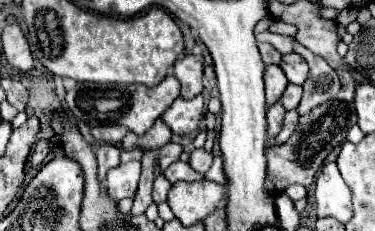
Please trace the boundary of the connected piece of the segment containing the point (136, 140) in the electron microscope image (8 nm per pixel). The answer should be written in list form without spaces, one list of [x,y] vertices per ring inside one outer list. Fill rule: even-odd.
[[[159,118],[155,120],[153,128],[147,130],[145,134],[133,134],[127,132],[127,136],[121,142],[123,150],[133,150],[133,148],[141,148],[141,150],[149,150],[149,148],[159,148],[163,144],[167,144],[171,140],[173,132],[167,128],[167,124]]]

